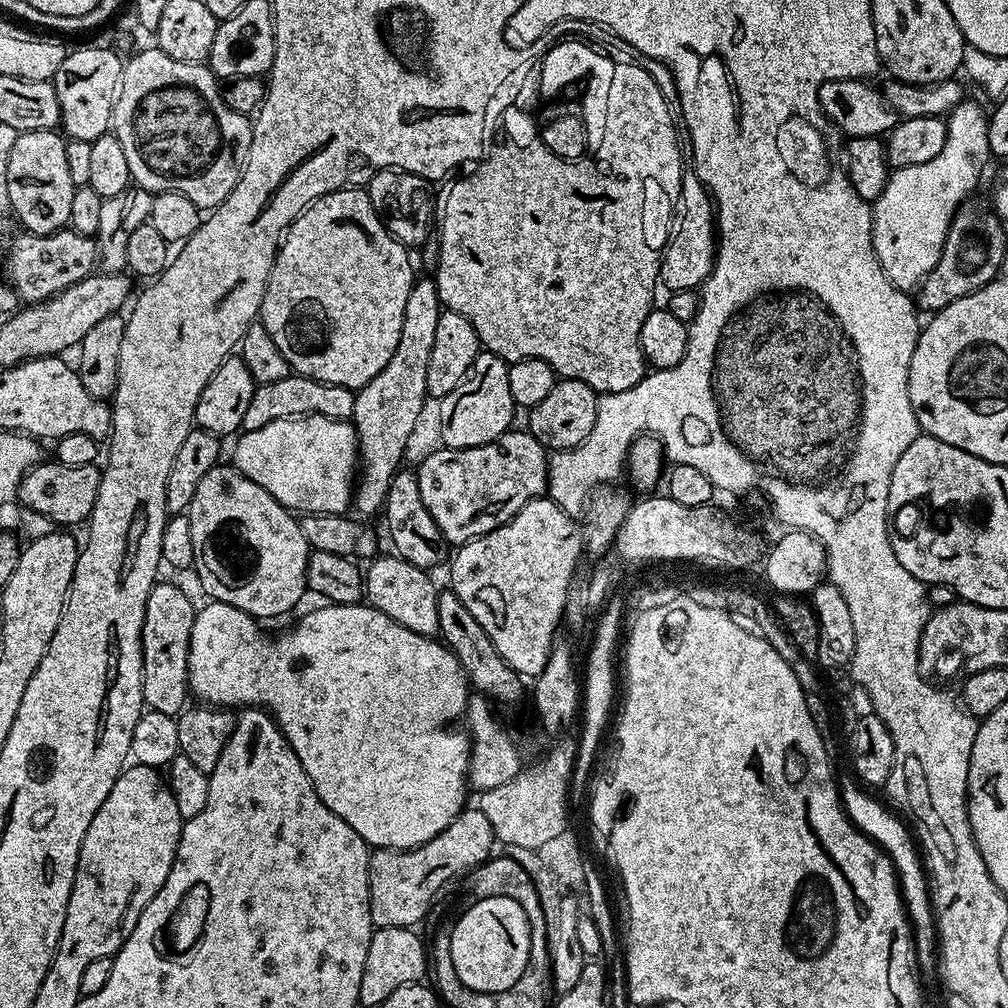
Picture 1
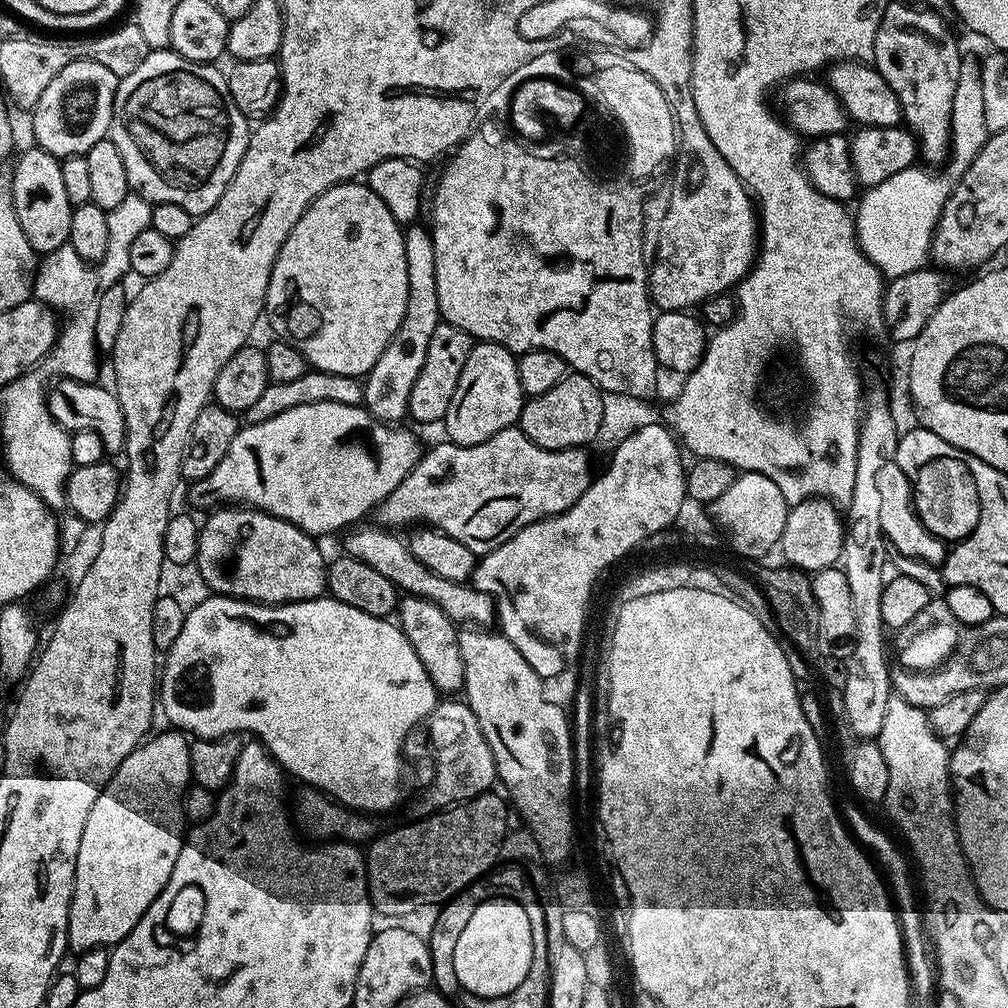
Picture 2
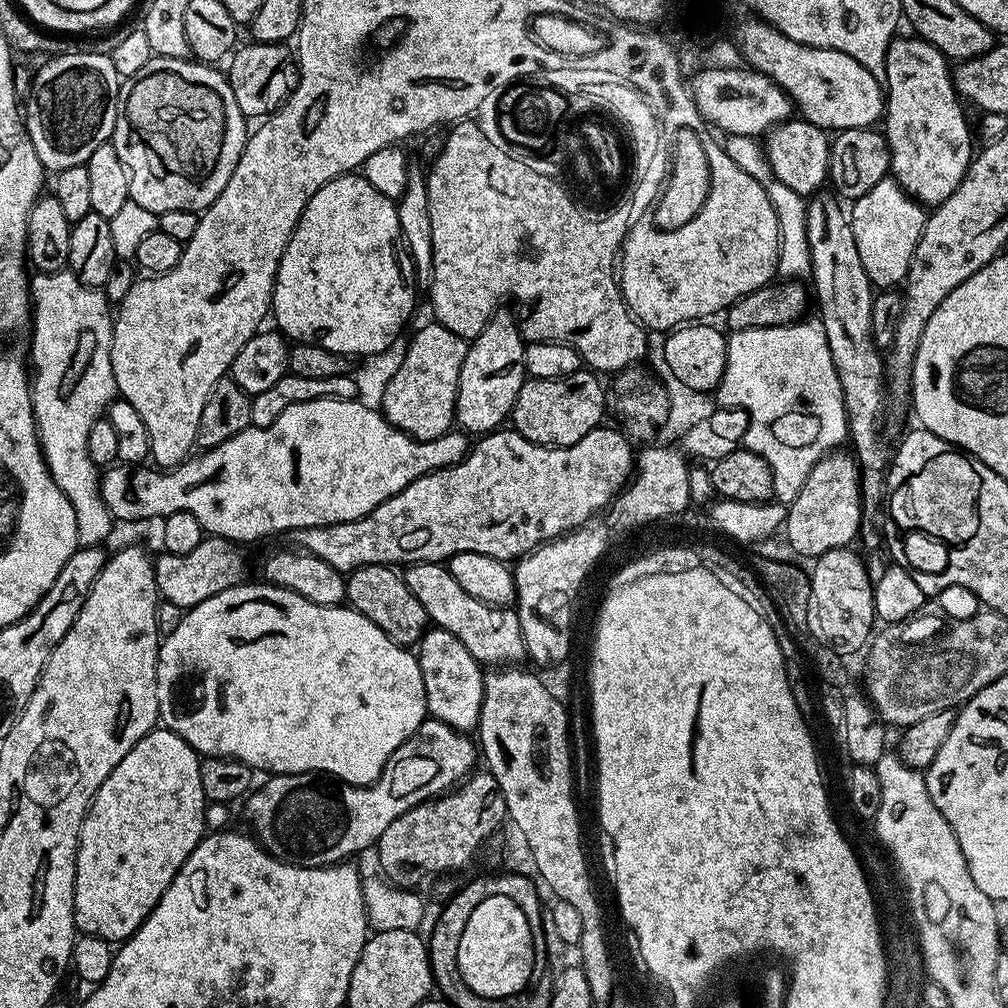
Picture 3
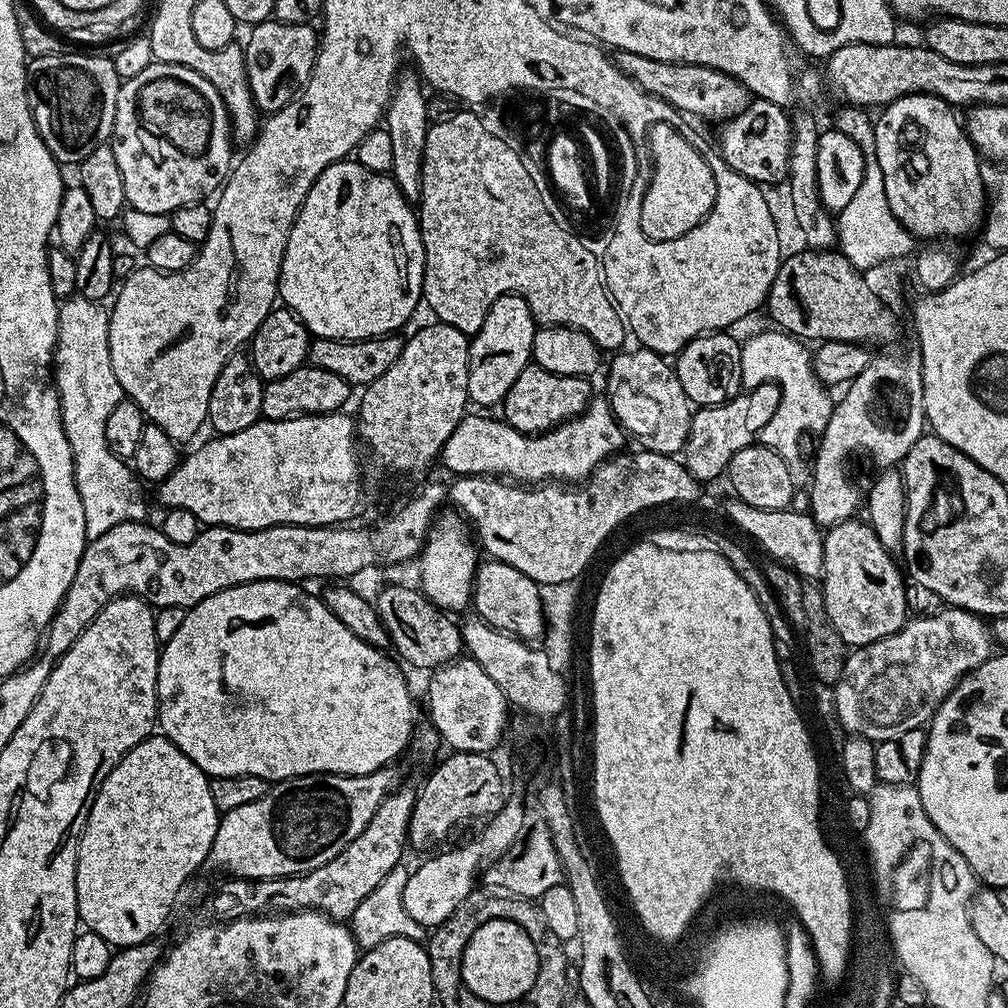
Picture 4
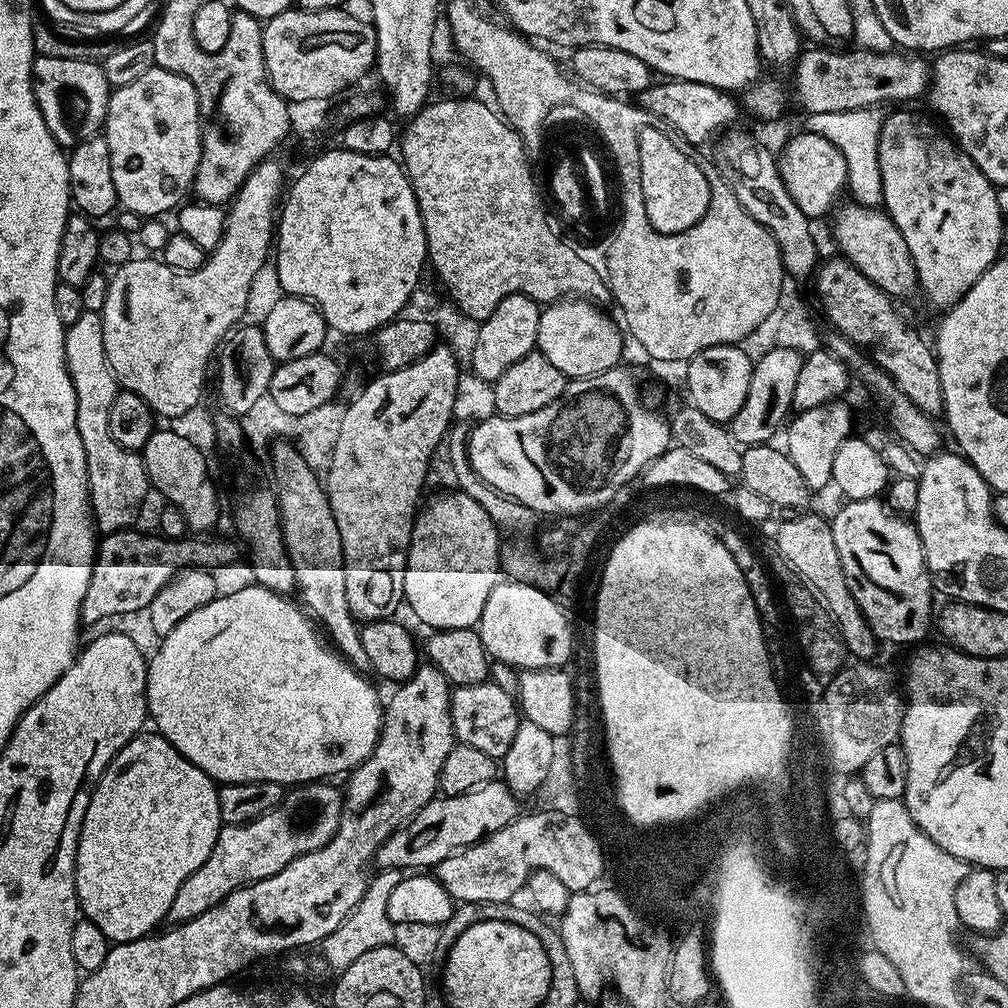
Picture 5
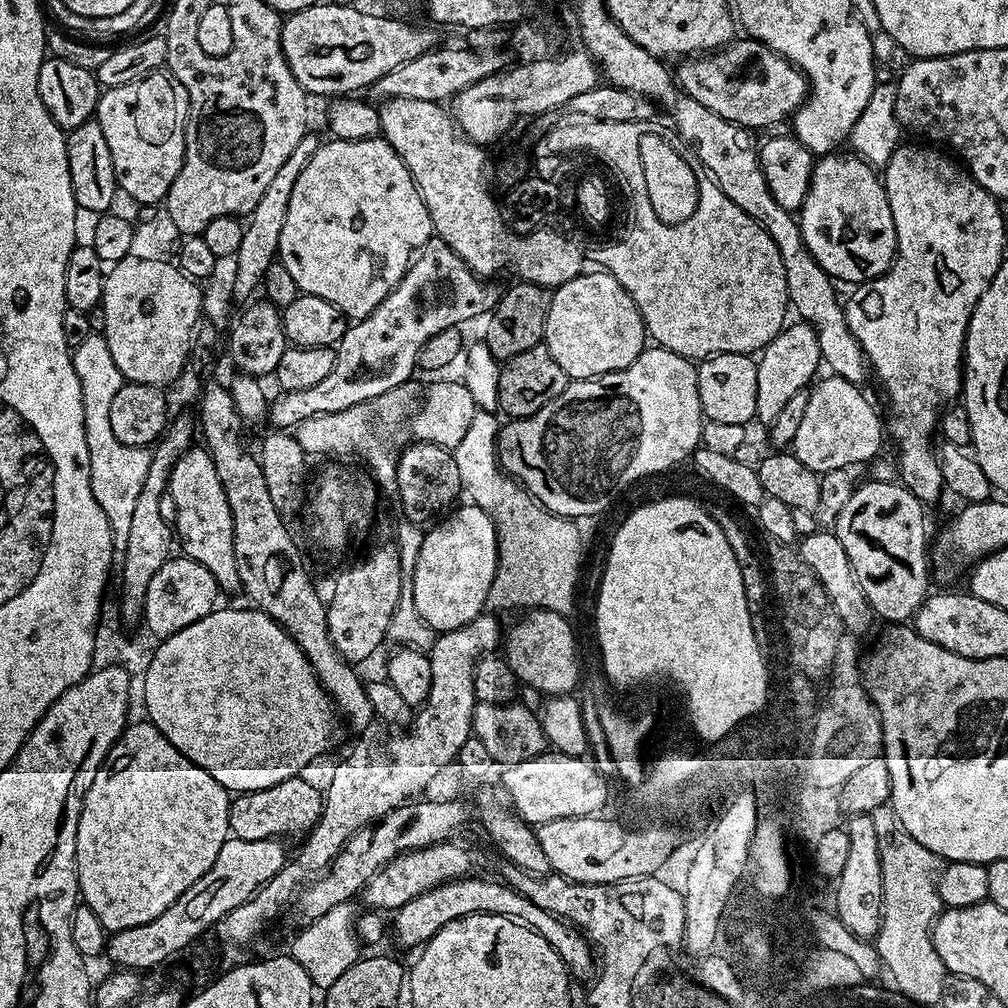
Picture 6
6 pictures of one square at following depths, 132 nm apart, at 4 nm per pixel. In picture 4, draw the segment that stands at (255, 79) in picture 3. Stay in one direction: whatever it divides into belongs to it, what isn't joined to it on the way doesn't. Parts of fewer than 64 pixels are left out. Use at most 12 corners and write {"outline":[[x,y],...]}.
{"outline":[[269,18],[243,45],[261,113],[287,106],[319,48],[309,23]]}

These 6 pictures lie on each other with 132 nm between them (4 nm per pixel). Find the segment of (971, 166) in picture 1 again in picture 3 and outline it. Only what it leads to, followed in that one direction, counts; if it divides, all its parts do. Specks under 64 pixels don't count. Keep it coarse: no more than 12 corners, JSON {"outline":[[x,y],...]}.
{"outline":[[886,178],[850,208],[873,285],[903,285],[925,209]]}

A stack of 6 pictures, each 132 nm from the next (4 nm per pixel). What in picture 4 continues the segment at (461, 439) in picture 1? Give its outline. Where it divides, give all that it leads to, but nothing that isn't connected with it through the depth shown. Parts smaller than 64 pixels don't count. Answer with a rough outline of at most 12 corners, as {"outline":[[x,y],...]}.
{"outline":[[498,298],[468,345],[468,399],[488,410],[532,360],[538,325]]}

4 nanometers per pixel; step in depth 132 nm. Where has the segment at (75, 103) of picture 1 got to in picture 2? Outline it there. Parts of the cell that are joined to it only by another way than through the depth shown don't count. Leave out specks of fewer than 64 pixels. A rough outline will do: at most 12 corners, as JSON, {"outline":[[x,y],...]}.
{"outline":[[58,70],[30,112],[35,147],[82,156],[112,126],[118,79]]}

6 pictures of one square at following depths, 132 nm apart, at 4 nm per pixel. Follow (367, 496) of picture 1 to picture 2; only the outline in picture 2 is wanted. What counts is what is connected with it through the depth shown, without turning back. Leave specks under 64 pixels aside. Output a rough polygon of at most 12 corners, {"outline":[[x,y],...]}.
{"outline":[[403,229],[406,314],[363,377],[363,407],[393,426],[440,325],[434,242]]}

